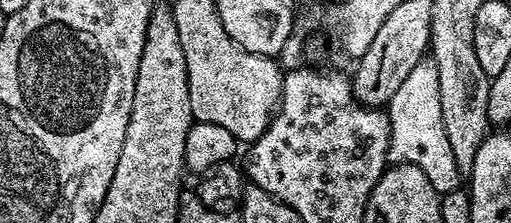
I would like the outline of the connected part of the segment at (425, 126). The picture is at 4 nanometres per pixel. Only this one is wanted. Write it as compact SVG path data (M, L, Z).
M425 57L414 65L414 69L402 81L398 93L386 108L390 121L390 145L388 158L393 164L409 163L418 165L430 180L430 185L440 195L457 190L462 176L450 150L450 140L446 138L446 125L442 125L442 101L438 93L438 69L431 57Z

